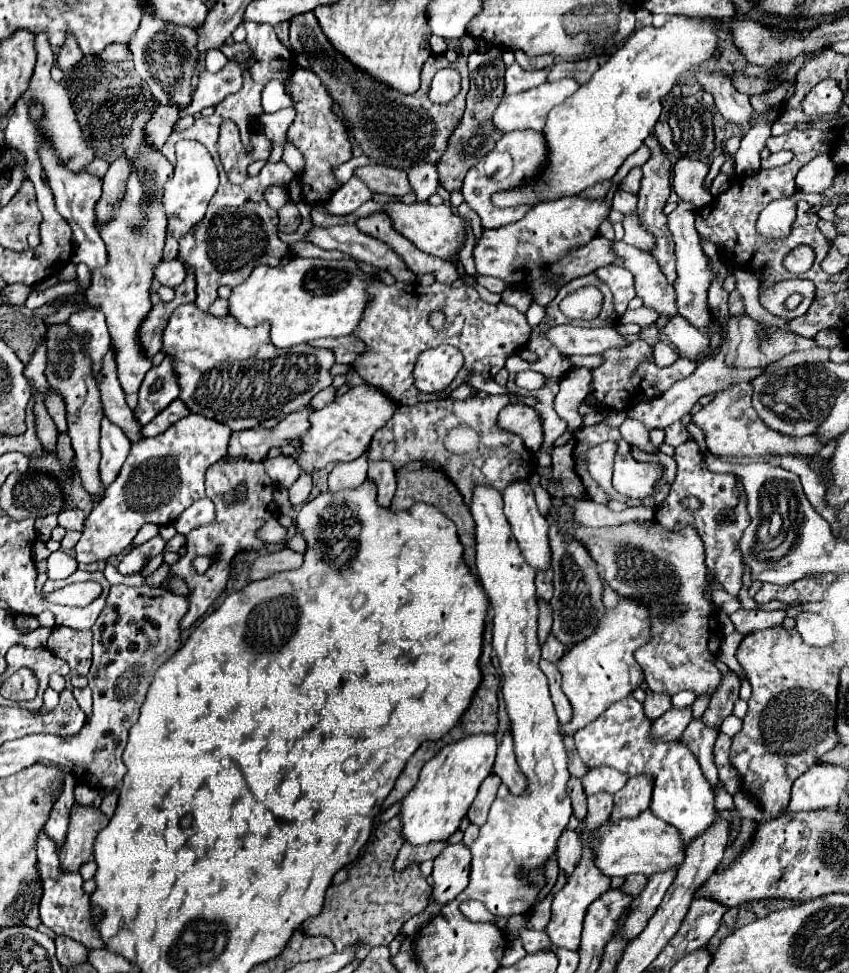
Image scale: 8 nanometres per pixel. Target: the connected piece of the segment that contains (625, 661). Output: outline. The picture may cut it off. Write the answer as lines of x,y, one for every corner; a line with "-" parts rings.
620,596
618,604
604,612
604,618
600,618
600,626
594,630
594,634
584,642
578,642
558,662
558,670
562,672
562,690
574,708
572,720
562,726
564,734
574,734
588,722
596,720
610,704
626,698
642,684
644,674
634,658
634,652
640,646
646,646
650,638
652,632
648,606
638,598

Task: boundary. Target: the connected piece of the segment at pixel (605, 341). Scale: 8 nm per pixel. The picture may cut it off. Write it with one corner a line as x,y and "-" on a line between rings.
552,326
544,334
564,356
570,354
602,354
608,348
626,346
628,342
612,326
604,328
578,328
578,326

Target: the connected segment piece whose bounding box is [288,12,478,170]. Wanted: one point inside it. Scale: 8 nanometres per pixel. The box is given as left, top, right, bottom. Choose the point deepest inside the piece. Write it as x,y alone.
404,129

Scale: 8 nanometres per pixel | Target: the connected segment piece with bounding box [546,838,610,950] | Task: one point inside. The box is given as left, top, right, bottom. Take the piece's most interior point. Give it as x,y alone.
585,884

